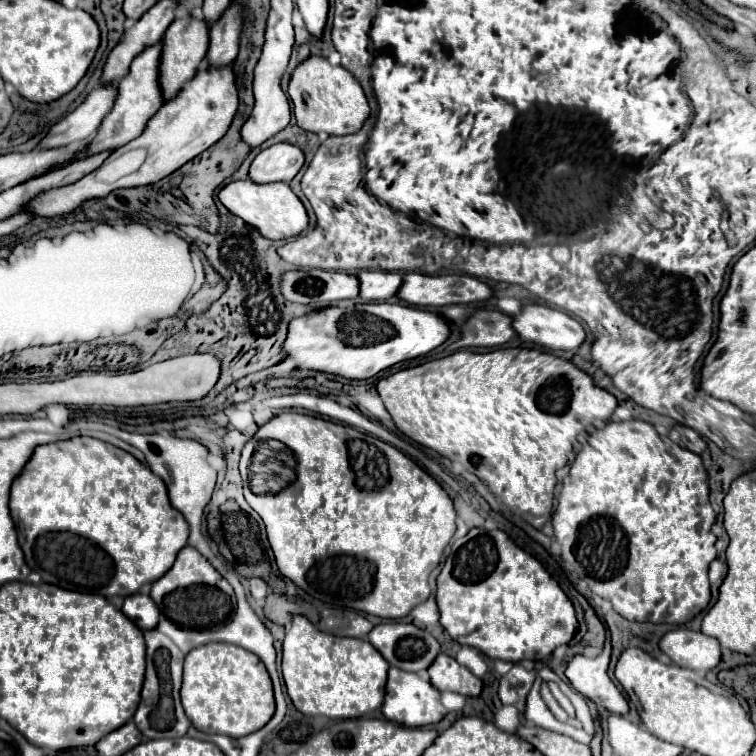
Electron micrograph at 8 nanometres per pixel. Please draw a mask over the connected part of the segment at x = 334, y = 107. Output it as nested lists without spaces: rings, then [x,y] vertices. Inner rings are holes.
[[[311,56],[295,68],[287,92],[293,102],[297,124],[307,132],[325,132],[329,136],[357,134],[371,116],[361,84],[343,66],[331,66],[321,56]]]

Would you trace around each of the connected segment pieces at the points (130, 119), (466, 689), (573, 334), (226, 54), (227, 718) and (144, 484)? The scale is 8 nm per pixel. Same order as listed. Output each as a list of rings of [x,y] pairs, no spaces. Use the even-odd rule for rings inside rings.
[[[161,44],[147,48],[133,60],[127,78],[123,78],[119,82],[119,94],[115,96],[115,108],[111,108],[111,112],[103,118],[97,134],[91,138],[91,150],[87,150],[87,154],[83,154],[83,158],[89,158],[89,154],[99,154],[99,150],[115,150],[115,148],[135,140],[145,130],[147,120],[163,106],[161,88],[157,82],[159,56],[161,56]]]
[[[439,654],[435,664],[429,666],[427,674],[433,686],[439,688],[441,692],[449,690],[463,696],[479,696],[483,688],[477,676],[473,676],[465,666],[461,666],[455,658],[447,654]]]
[[[527,304],[523,312],[513,318],[513,328],[523,342],[533,342],[547,350],[577,350],[585,342],[585,330],[577,320],[567,316],[565,312],[541,304]]]
[[[231,4],[221,16],[221,20],[211,26],[209,50],[205,56],[207,68],[223,68],[235,60],[239,50],[239,32],[241,32],[239,14],[241,8],[237,4],[235,6]]]
[[[211,642],[185,656],[181,702],[187,718],[197,730],[207,734],[227,734],[241,738],[265,726],[275,714],[273,684],[263,662],[245,648]]]
[[[71,438],[65,442],[55,442],[55,444],[45,444],[45,446],[37,446],[31,460],[25,464],[23,472],[15,478],[13,486],[11,486],[11,516],[17,524],[17,534],[19,534],[19,544],[25,552],[25,560],[29,564],[29,568],[33,572],[37,572],[43,582],[47,584],[55,584],[61,586],[65,590],[79,590],[79,592],[97,592],[105,598],[111,596],[131,596],[137,594],[143,584],[153,584],[157,582],[161,576],[165,576],[165,572],[171,570],[177,554],[187,546],[187,536],[189,536],[189,526],[183,518],[181,512],[177,512],[167,498],[167,488],[165,482],[155,476],[145,464],[141,464],[139,460],[135,460],[129,452],[115,448],[111,444],[105,444],[101,440],[95,438]]]

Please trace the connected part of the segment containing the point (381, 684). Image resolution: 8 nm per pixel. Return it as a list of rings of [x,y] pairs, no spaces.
[[[295,616],[283,642],[283,680],[295,708],[307,716],[358,718],[383,704],[389,664],[367,642],[337,638],[315,628],[305,616]]]

